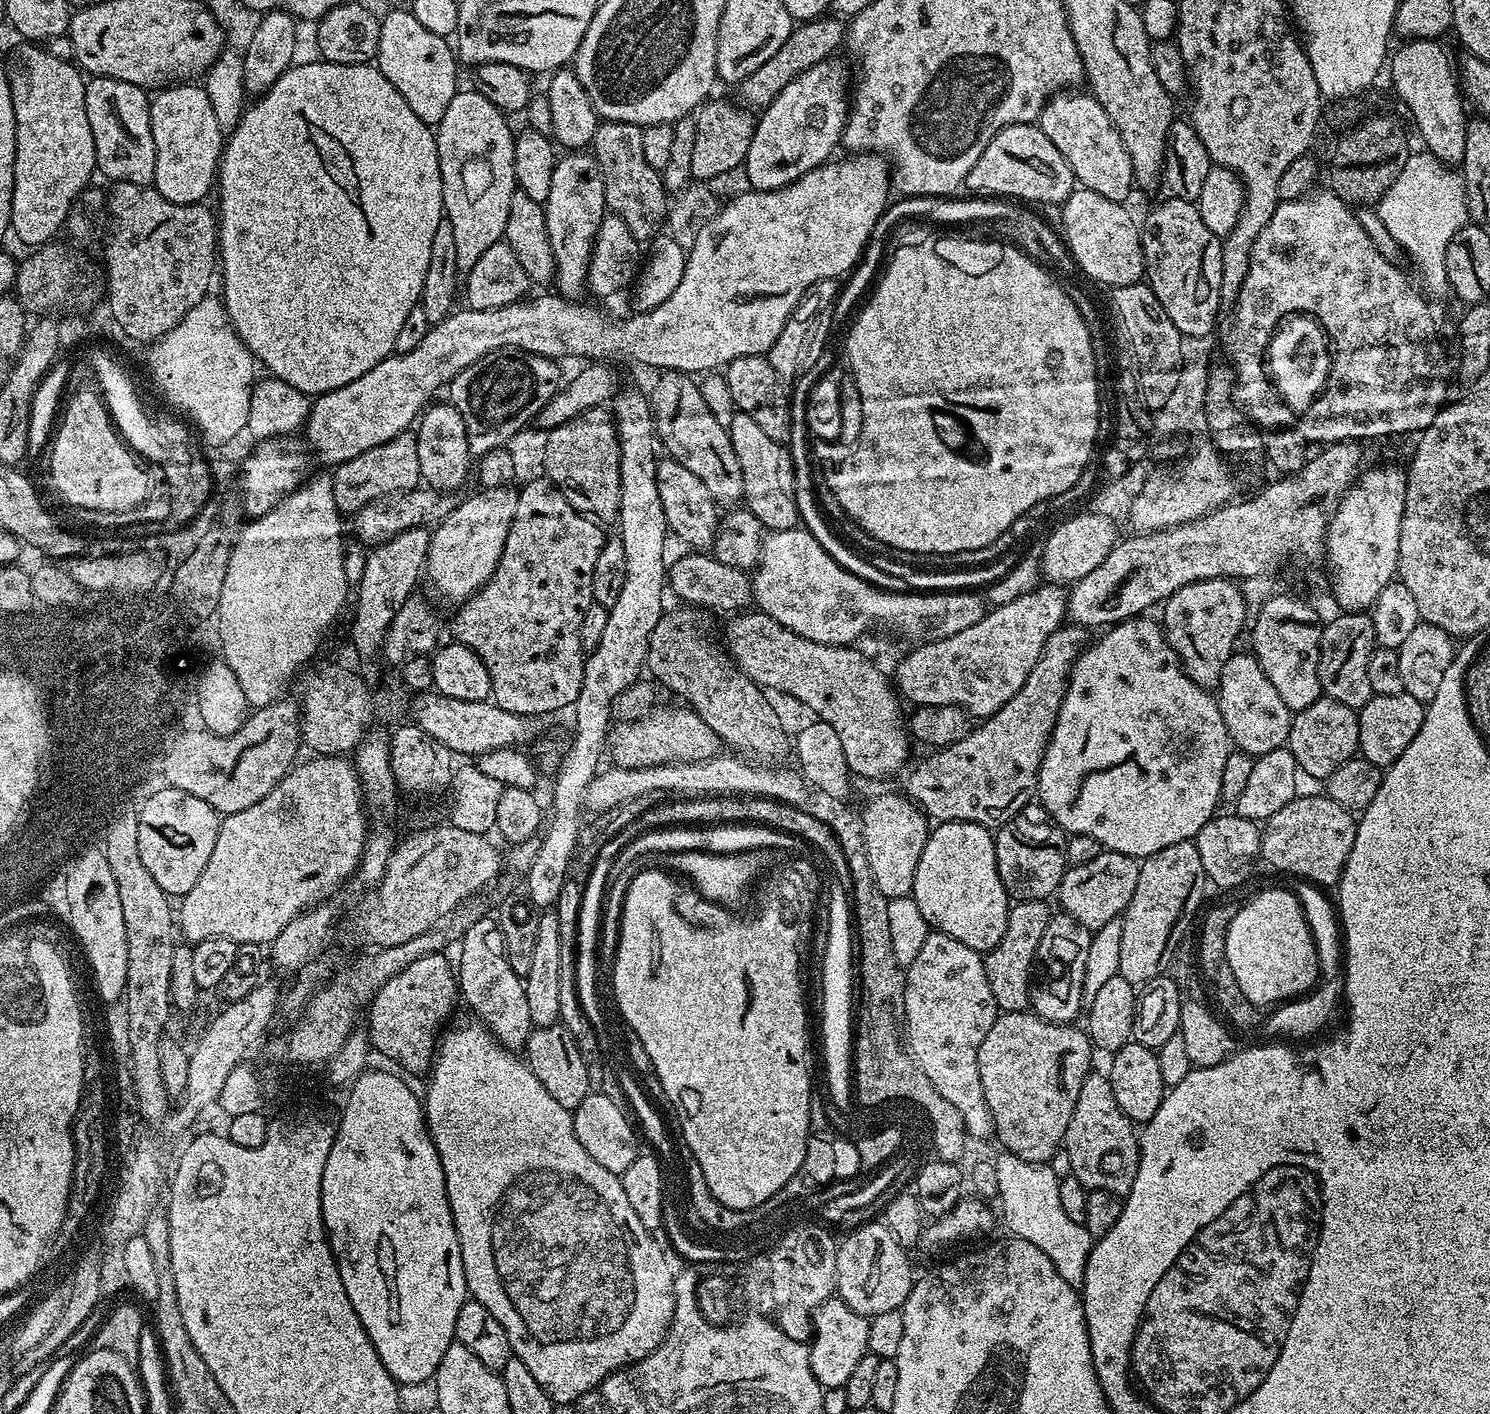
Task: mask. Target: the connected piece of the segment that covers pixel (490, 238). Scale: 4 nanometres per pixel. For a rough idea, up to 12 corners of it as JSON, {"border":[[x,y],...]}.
{"border":[[479,90],[435,125],[444,214],[467,274],[504,239],[514,128]]}

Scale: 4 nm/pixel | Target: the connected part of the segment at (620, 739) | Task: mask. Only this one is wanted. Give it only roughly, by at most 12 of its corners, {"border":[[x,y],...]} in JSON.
{"border":[[687,706],[615,725],[622,767],[694,763],[722,742]]}

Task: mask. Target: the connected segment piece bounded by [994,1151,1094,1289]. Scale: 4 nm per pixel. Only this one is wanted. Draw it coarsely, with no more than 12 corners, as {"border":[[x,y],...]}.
{"border":[[1001,1151],[998,1204],[1070,1286],[1094,1237],[1062,1211],[1061,1177]]}

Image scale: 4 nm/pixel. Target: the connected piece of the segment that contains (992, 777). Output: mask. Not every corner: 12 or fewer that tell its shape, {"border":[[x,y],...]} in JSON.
{"border":[[1089,629],[1022,690],[903,773],[932,822],[996,830],[1030,802]]}

